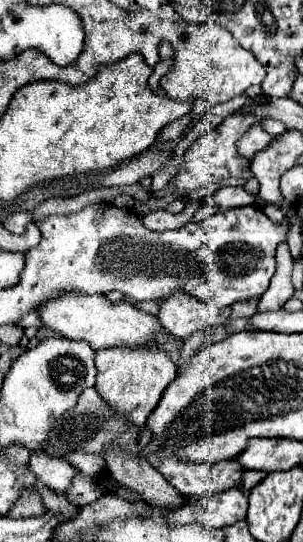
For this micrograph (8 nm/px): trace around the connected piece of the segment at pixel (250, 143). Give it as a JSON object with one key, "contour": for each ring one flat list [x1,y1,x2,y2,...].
{"contour":[[256,125,238,139,238,155,250,159,254,153,262,151,270,141,272,141,272,135,268,135,266,131,262,131,260,125]]}

